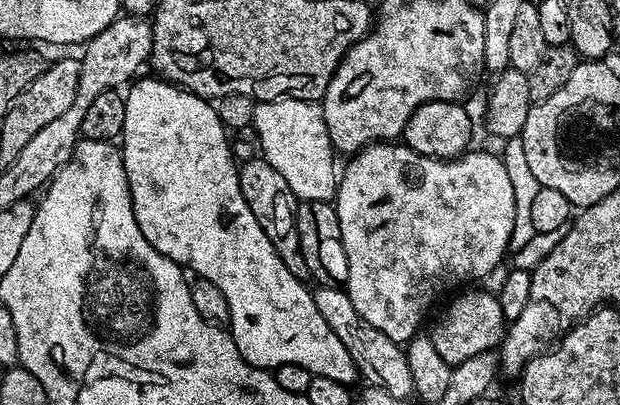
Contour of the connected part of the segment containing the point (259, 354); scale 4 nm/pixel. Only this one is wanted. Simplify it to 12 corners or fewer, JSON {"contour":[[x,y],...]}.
{"contour":[[157,75],[120,138],[144,239],[224,291],[252,367],[353,386],[240,191],[217,108]]}

